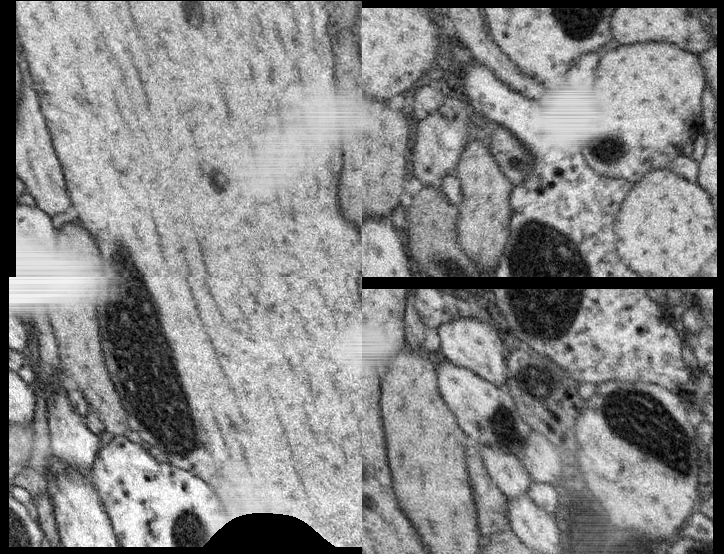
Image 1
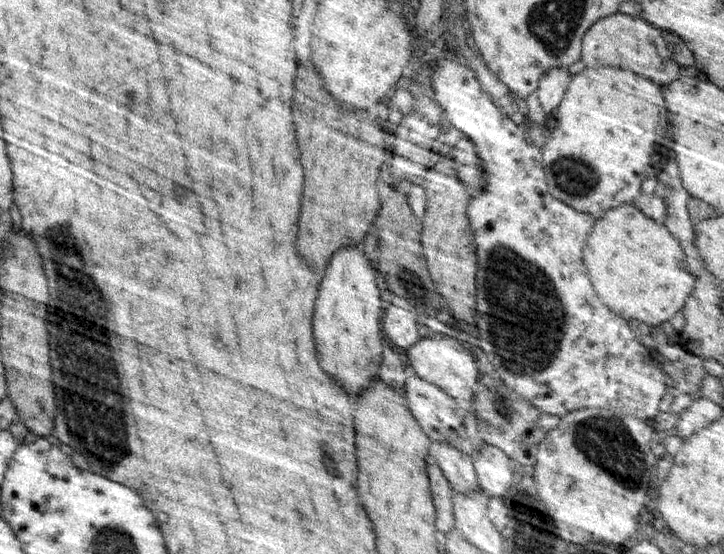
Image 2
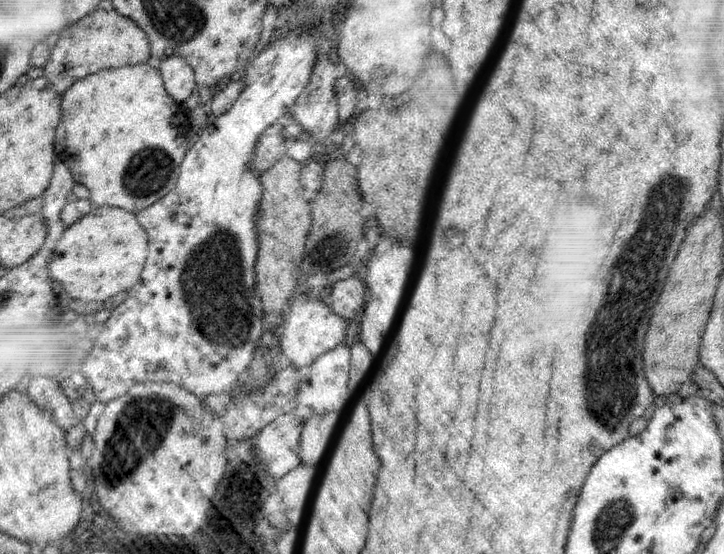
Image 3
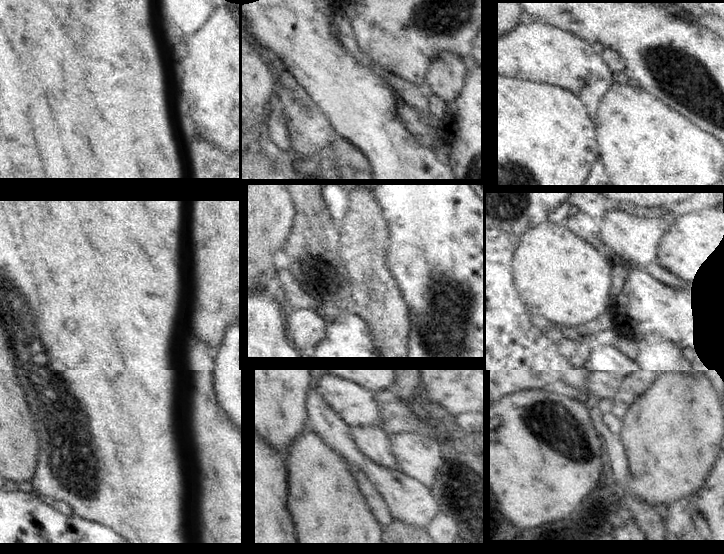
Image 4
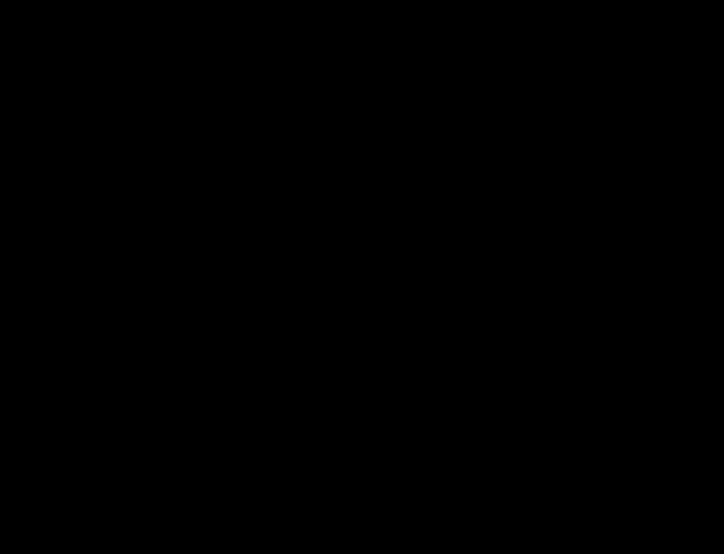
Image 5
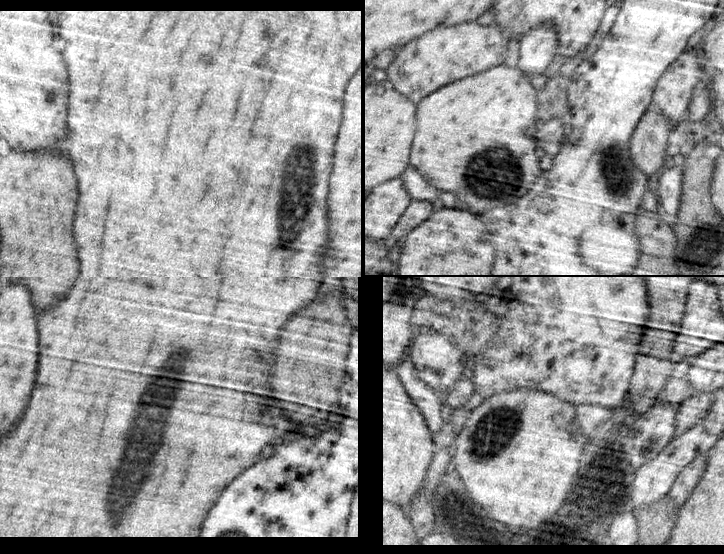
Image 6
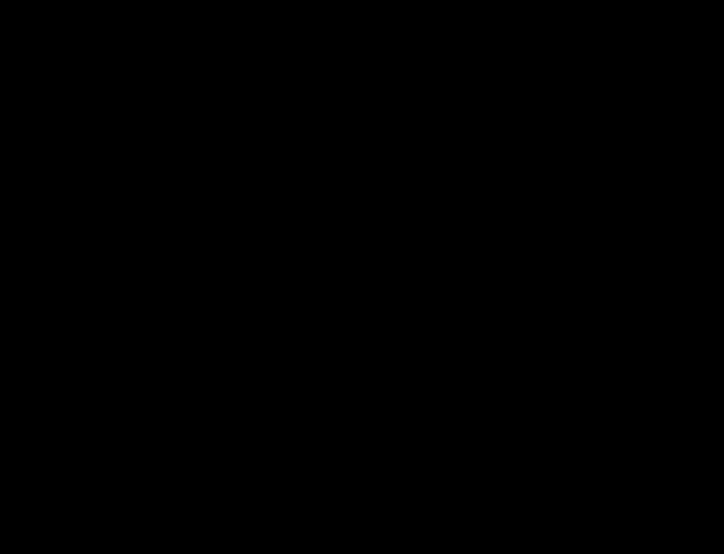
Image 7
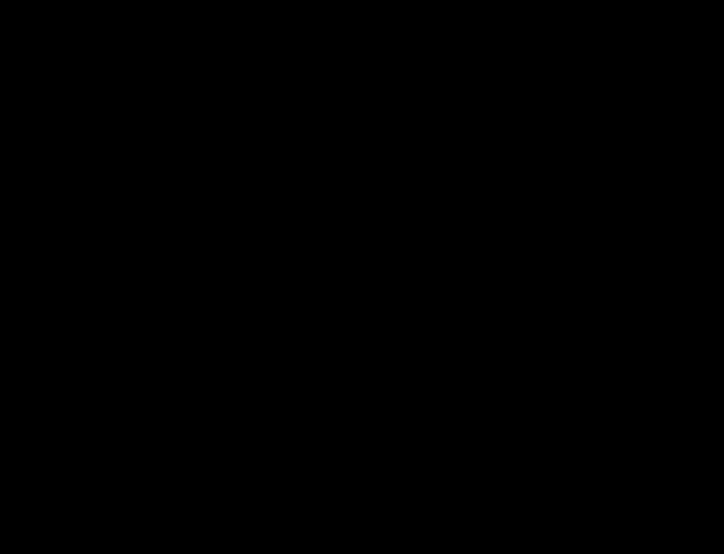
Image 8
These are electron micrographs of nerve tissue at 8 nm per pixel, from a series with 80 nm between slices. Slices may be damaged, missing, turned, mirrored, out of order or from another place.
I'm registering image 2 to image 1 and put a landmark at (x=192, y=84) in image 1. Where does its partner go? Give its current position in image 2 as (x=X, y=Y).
(x=155, y=77)

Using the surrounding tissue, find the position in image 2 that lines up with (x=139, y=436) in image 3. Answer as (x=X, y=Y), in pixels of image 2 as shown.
(x=609, y=446)

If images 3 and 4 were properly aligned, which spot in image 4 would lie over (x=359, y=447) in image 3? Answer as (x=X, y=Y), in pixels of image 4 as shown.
(x=302, y=492)

